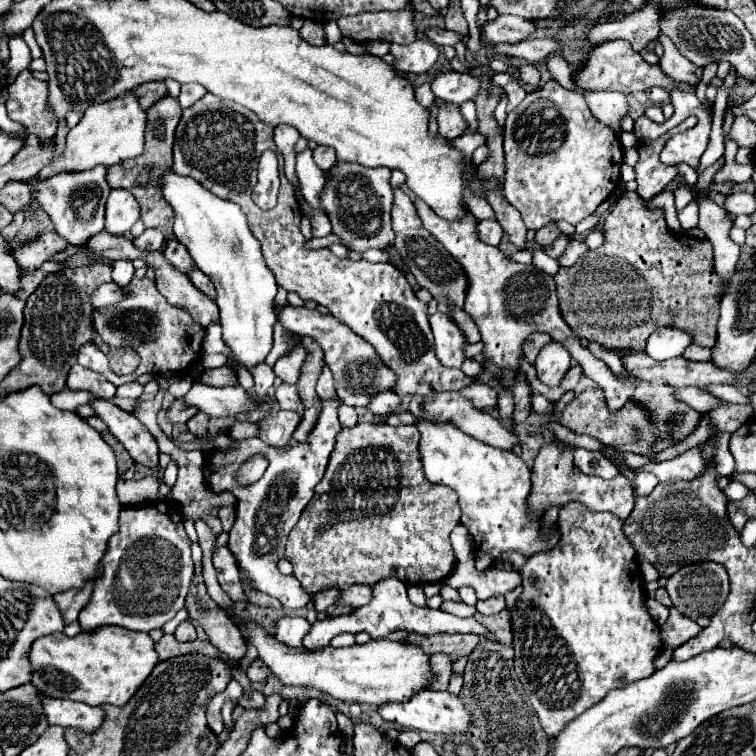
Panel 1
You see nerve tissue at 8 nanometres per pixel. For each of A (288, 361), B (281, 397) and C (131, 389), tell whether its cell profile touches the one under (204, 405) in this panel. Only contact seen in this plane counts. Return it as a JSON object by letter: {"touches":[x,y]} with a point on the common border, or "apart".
{"A":"apart","B":"apart","C":"apart"}

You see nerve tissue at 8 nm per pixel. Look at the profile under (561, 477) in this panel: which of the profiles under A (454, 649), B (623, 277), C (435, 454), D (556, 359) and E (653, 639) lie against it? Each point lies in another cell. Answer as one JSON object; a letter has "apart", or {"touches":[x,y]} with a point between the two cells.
{"A":"apart","B":"apart","C":{"touches":[526,499]},"D":"apart","E":{"touches":[594,511]}}

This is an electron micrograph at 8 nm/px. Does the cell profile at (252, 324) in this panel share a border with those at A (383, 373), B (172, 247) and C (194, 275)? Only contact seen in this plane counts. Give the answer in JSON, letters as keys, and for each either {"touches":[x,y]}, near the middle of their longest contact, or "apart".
{"A":{"touches":[274,313]},"B":{"touches":[186,249]},"C":{"touches":[208,278]}}

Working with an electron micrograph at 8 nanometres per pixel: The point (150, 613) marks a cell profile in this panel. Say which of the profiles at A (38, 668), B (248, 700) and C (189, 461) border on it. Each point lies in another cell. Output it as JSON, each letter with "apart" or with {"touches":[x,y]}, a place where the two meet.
{"A":{"touches":[117,625]},"B":"apart","C":{"touches":[177,508]}}

